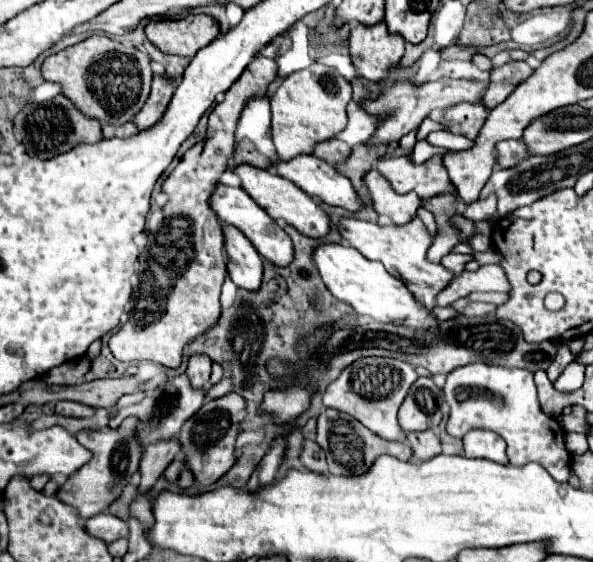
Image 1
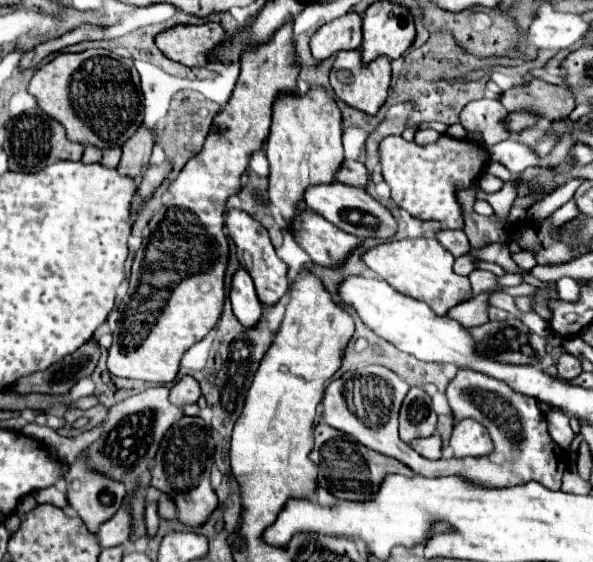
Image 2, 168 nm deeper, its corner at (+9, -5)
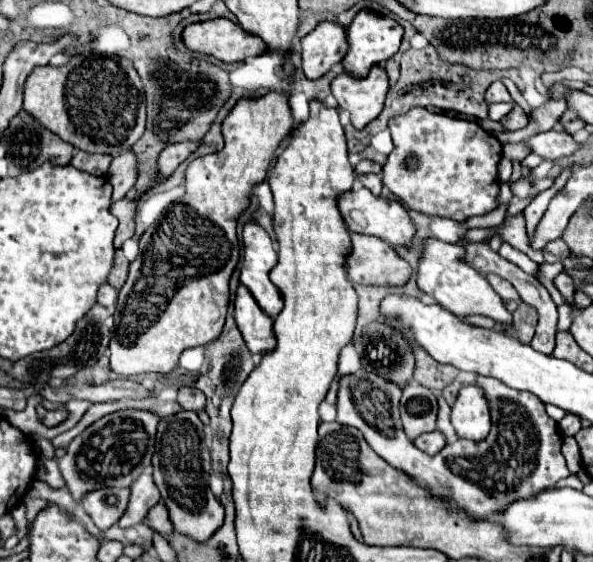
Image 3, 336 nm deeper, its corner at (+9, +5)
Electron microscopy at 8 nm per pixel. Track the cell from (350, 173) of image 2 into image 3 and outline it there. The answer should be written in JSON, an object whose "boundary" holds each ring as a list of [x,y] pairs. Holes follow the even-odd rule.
{"boundary":[[[361,174],[361,176],[357,176],[357,180],[359,180],[365,188],[369,188],[375,196],[379,196],[379,194],[383,192],[383,182],[381,182],[381,178],[379,178],[377,174]]]}

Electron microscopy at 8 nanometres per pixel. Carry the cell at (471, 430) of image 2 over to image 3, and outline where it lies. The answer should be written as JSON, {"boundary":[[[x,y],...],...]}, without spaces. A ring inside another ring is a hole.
{"boundary":[[[463,386],[453,408],[451,408],[451,424],[459,438],[467,440],[485,440],[491,428],[489,406],[483,392],[477,386]]]}

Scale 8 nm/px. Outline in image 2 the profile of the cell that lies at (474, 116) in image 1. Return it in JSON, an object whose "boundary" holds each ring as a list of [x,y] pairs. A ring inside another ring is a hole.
{"boundary":[[[481,98],[475,102],[469,102],[461,112],[461,124],[469,130],[469,134],[477,132],[483,136],[483,142],[487,146],[493,146],[497,142],[503,142],[511,136],[511,130],[507,130],[507,110],[499,100]]]}

